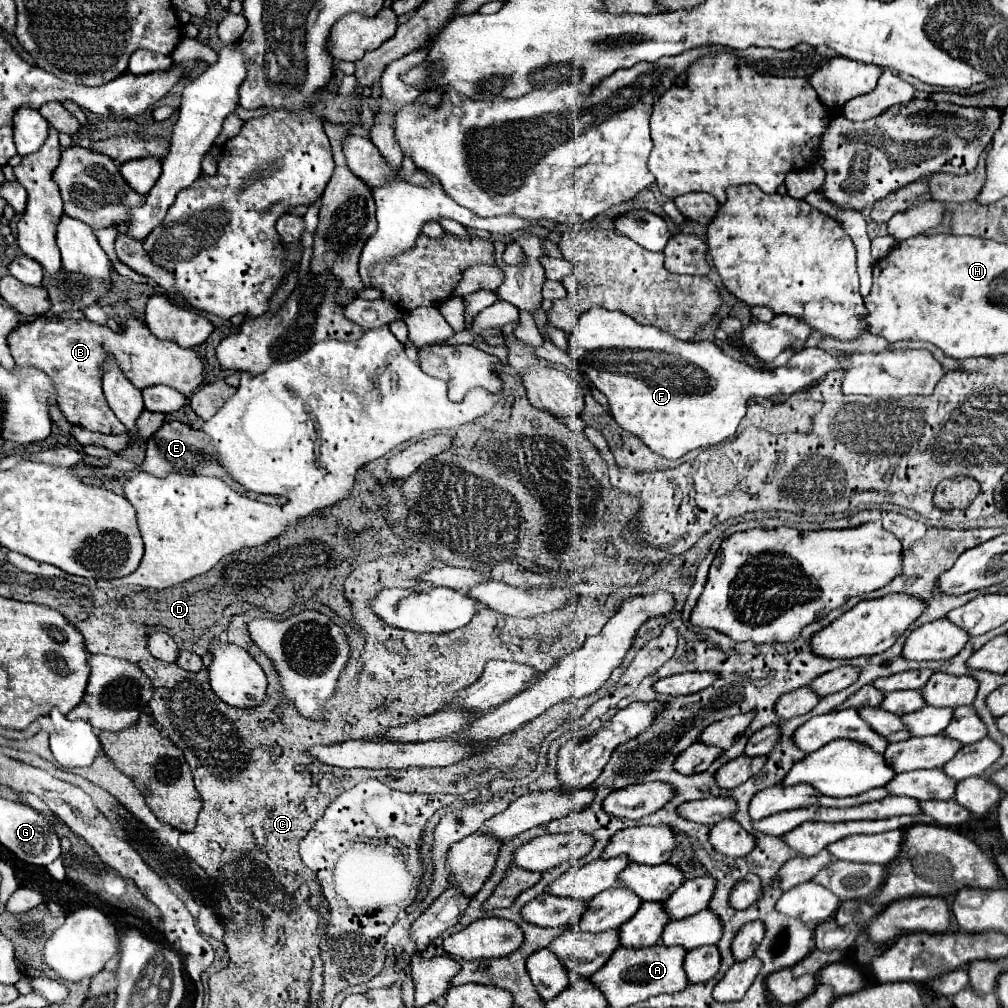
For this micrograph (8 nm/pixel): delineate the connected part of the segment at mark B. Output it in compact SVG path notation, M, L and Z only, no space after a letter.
M40 316L32 322L20 322L20 326L12 332L12 336L8 336L8 346L10 346L12 358L16 360L16 366L36 368L36 370L42 370L44 374L48 374L48 378L52 380L52 384L56 388L58 406L70 424L82 426L86 430L100 432L100 434L124 434L126 432L124 424L114 416L114 412L106 404L106 398L102 392L104 362L108 356L114 356L114 360L118 362L122 372L128 376L128 380L138 390L144 390L144 388L156 386L156 384L164 384L164 386L172 386L172 388L184 392L186 396L190 396L192 392L196 392L200 388L200 384L204 380L204 376L202 376L204 362L194 348L182 348L174 340L158 340L148 330L148 326L144 322L140 322L136 316L129 317L126 328L122 332L114 332L108 326L90 322L86 318L82 318L82 320L56 320L56 318Z

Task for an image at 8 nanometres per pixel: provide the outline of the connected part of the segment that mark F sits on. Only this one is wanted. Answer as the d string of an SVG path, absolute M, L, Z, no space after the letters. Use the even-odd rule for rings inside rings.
M592 306L586 310L578 320L576 330L568 336L568 342L570 354L578 362L584 362L588 378L600 392L606 394L616 424L638 436L650 450L670 460L676 460L690 450L730 440L736 434L740 420L746 416L748 400L756 396L792 396L838 368L836 356L818 346L796 352L786 366L776 370L752 368L750 364L724 354L714 342L686 342L660 328L642 326L628 314L620 310L606 310L604 306Z

